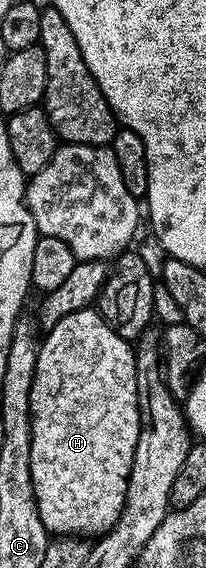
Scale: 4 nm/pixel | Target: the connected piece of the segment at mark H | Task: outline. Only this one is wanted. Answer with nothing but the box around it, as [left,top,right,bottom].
[30,308,140,536]

